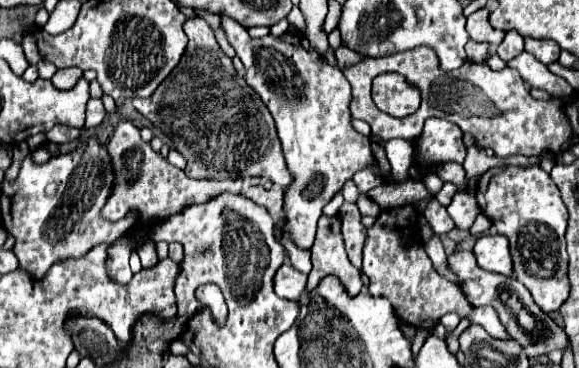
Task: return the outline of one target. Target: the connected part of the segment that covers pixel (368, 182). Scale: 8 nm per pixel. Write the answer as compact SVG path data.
M365 168L365 170L359 170L359 172L353 176L353 182L357 184L359 192L363 194L363 192L367 192L367 190L371 190L371 188L379 186L379 184L381 184L381 178L379 178L379 176L375 176L369 168Z

